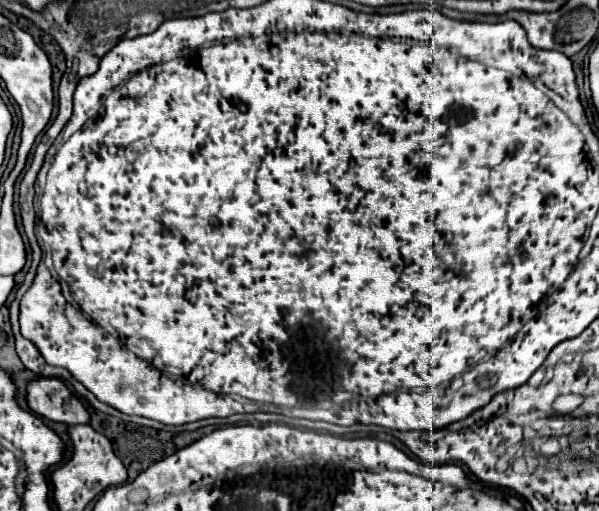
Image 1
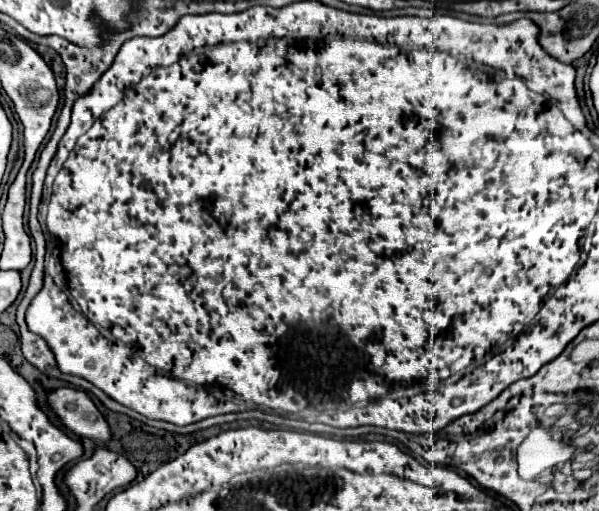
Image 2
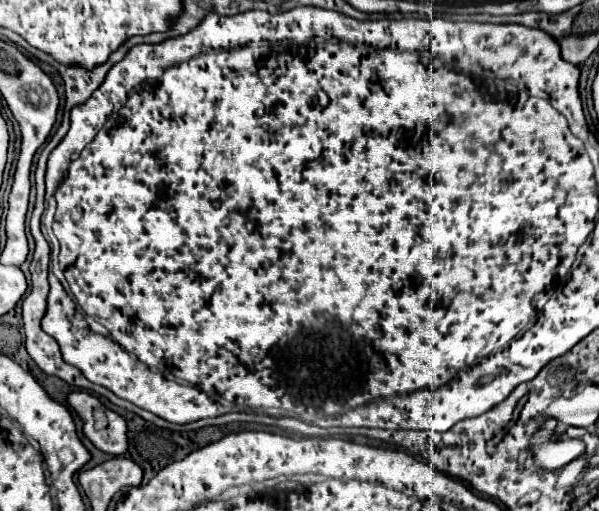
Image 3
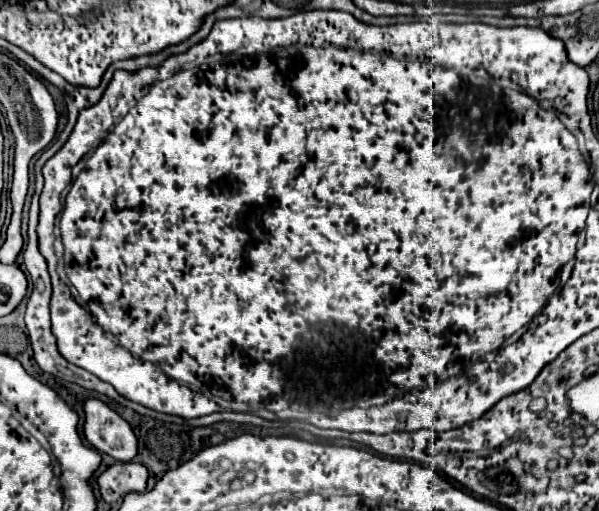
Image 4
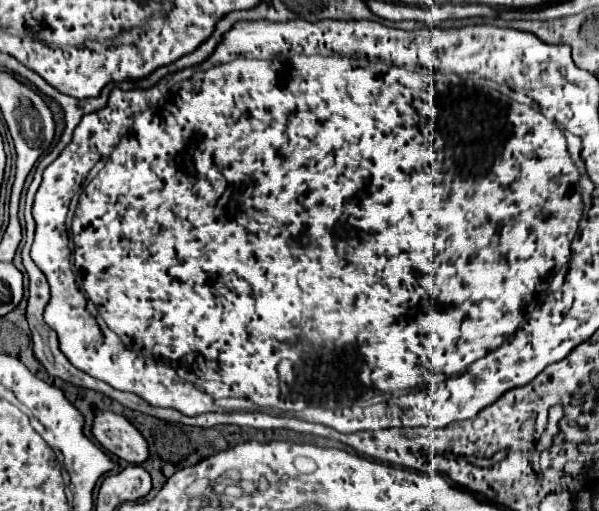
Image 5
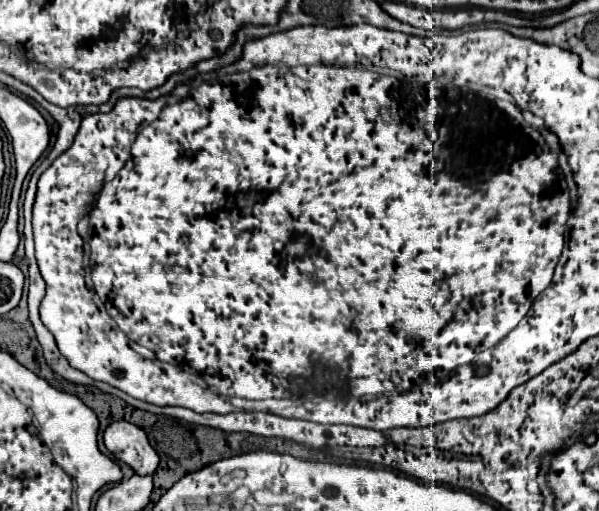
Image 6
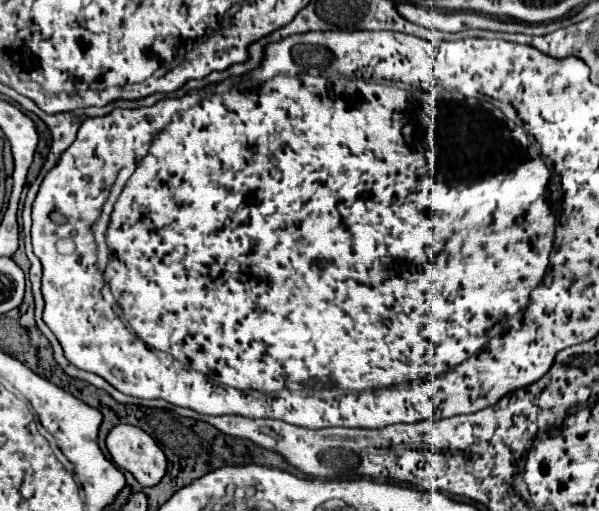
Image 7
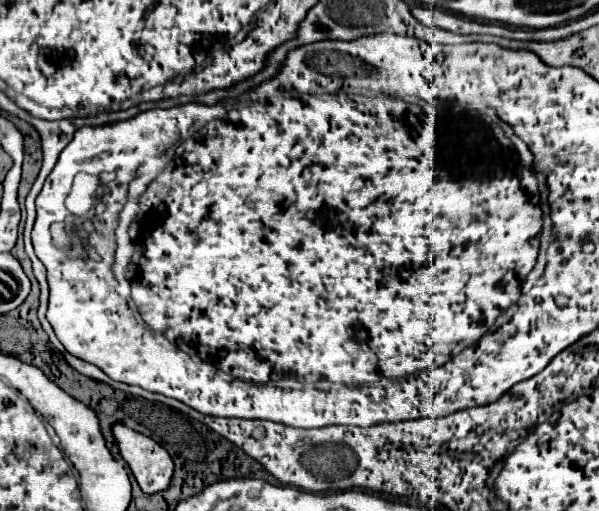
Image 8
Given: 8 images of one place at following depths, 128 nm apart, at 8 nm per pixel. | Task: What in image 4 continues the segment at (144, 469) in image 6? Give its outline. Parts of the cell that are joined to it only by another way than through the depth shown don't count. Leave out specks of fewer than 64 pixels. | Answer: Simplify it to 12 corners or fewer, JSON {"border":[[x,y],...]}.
{"border":[[98,398],[84,400],[86,440],[128,462],[130,424]]}

